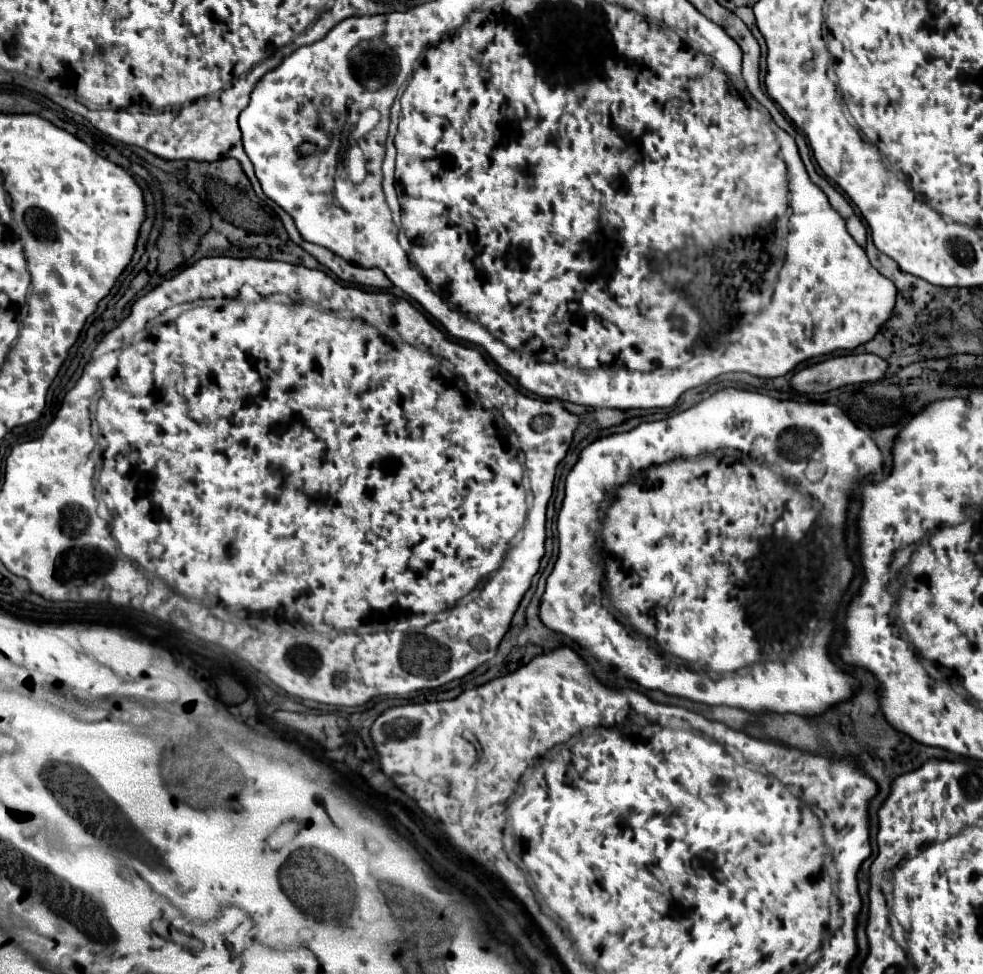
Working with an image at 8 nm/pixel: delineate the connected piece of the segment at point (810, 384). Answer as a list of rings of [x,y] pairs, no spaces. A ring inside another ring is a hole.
[[[869,353],[831,357],[795,371],[789,385],[799,393],[827,393],[851,383],[879,381],[885,369],[887,363],[881,357]]]

